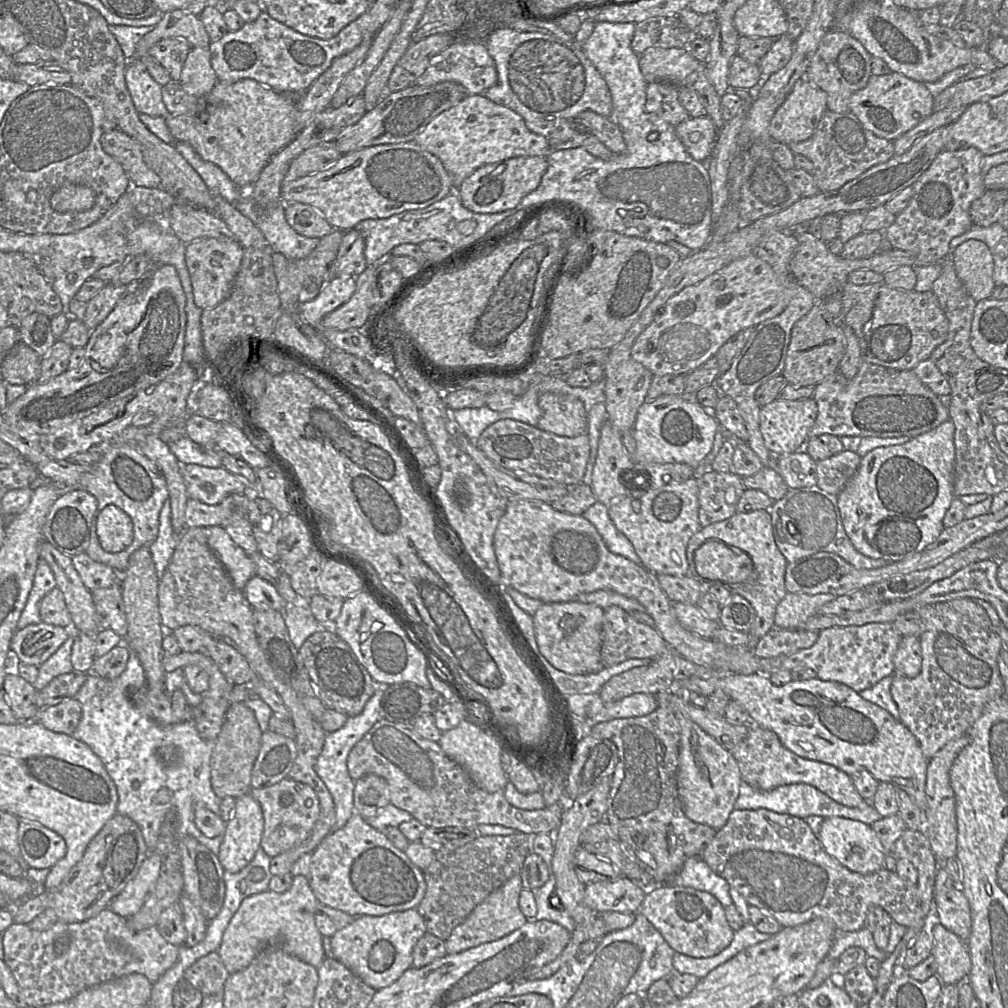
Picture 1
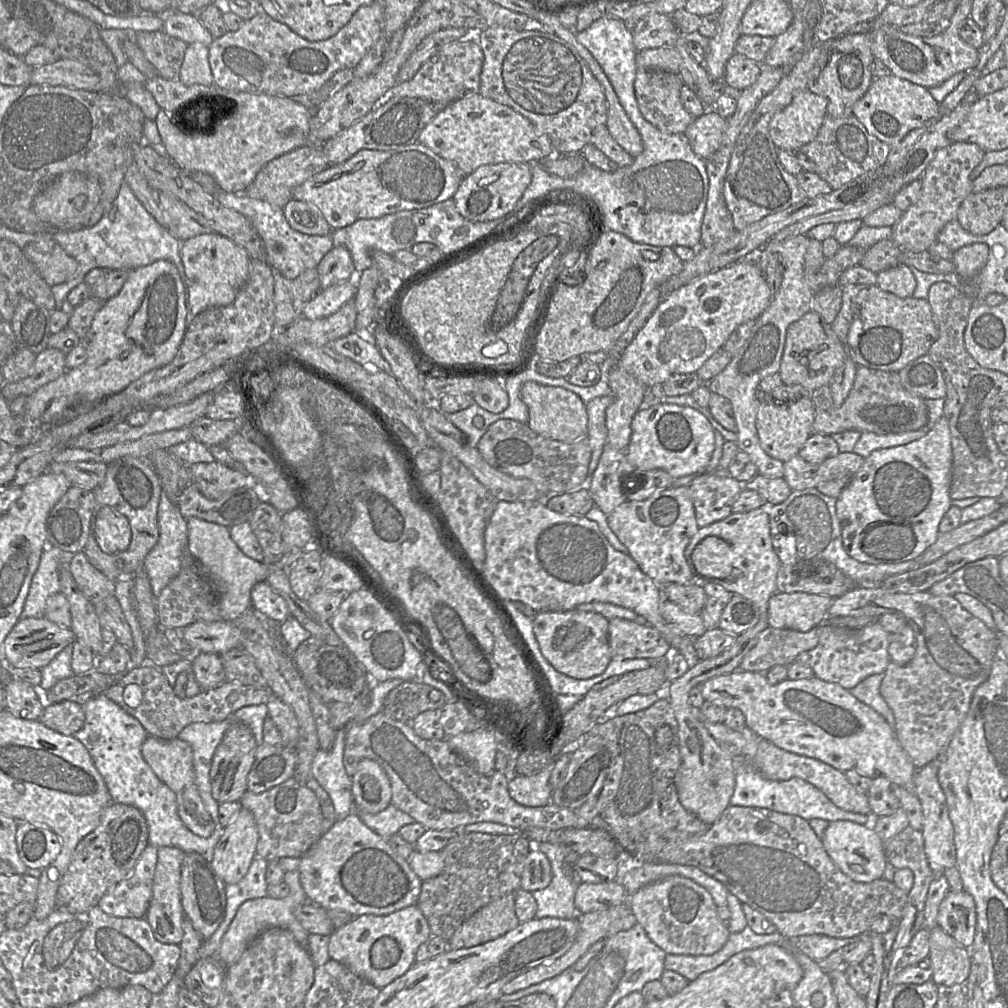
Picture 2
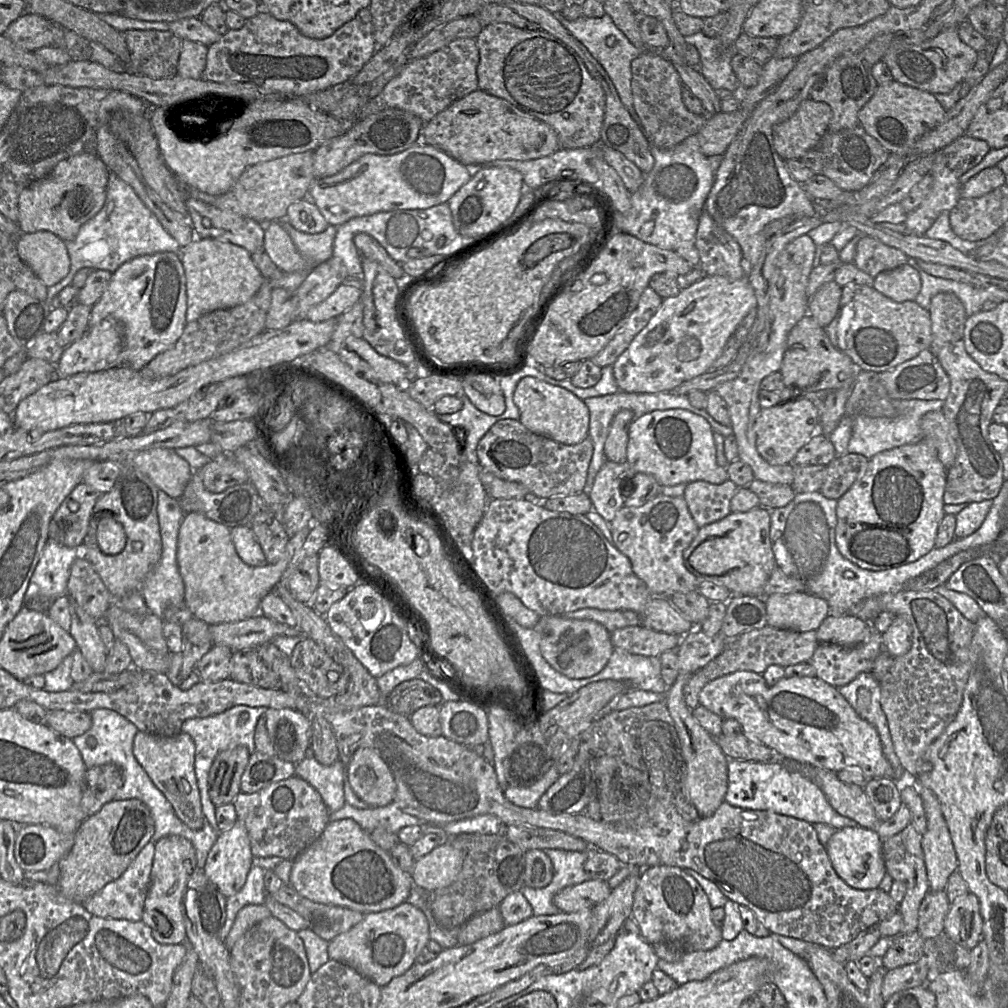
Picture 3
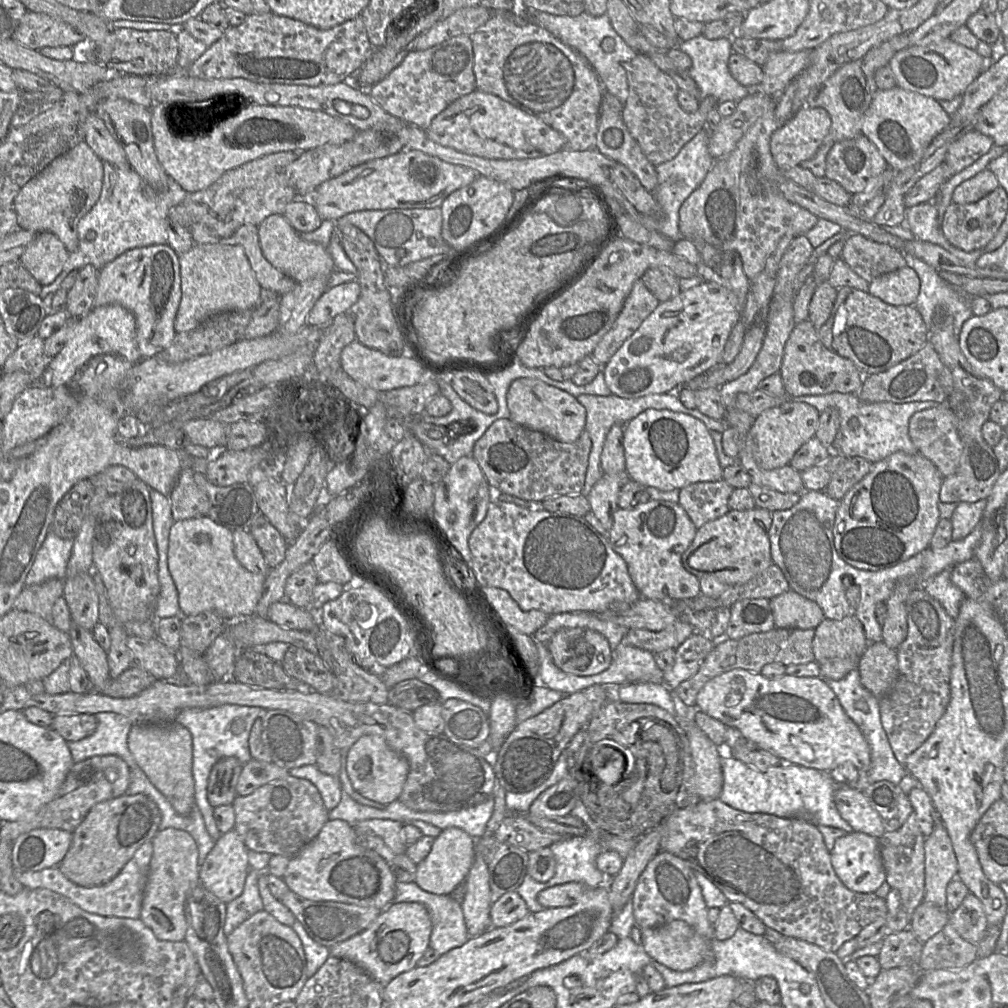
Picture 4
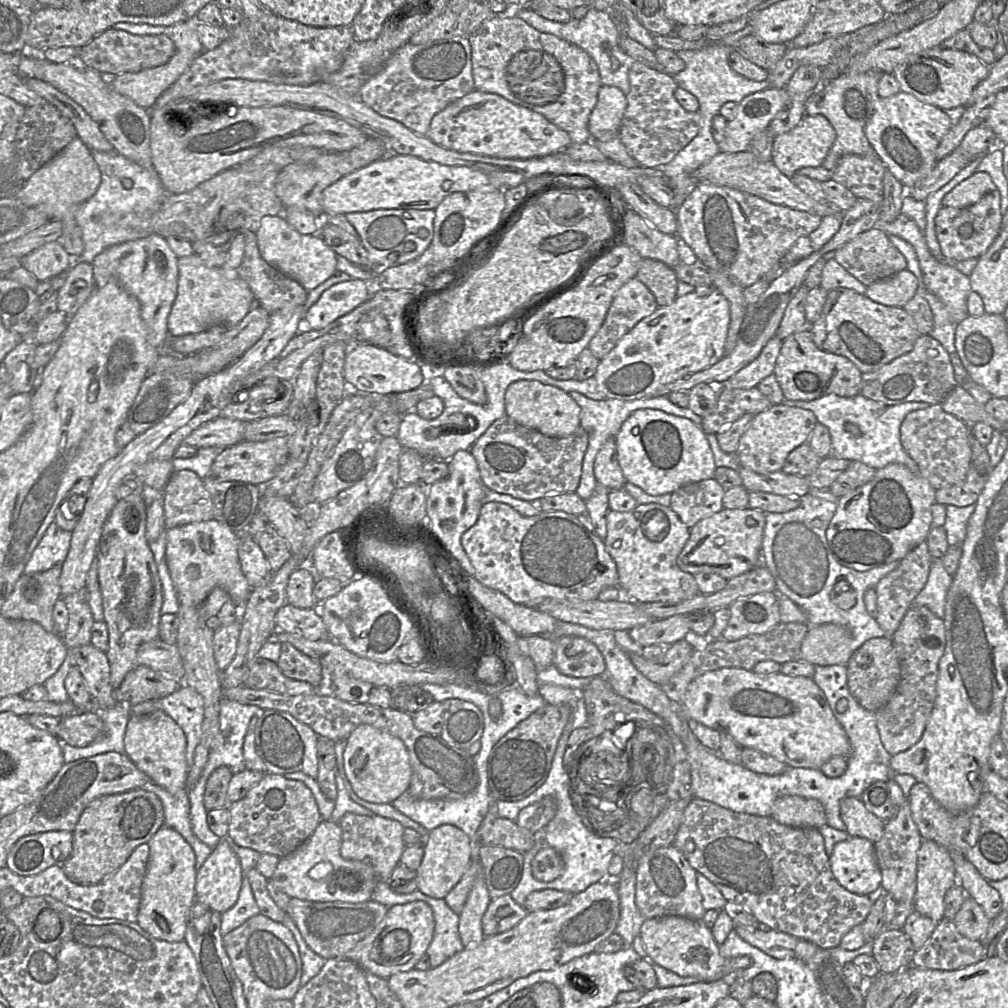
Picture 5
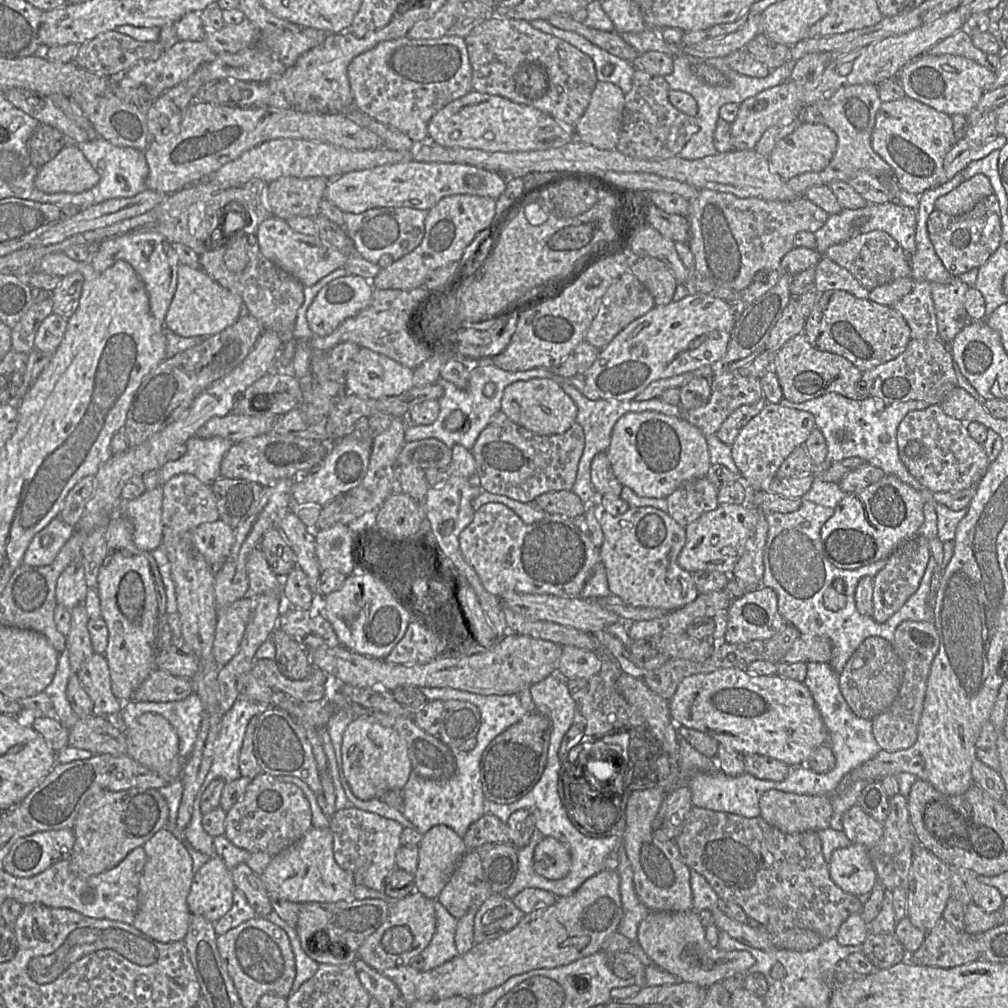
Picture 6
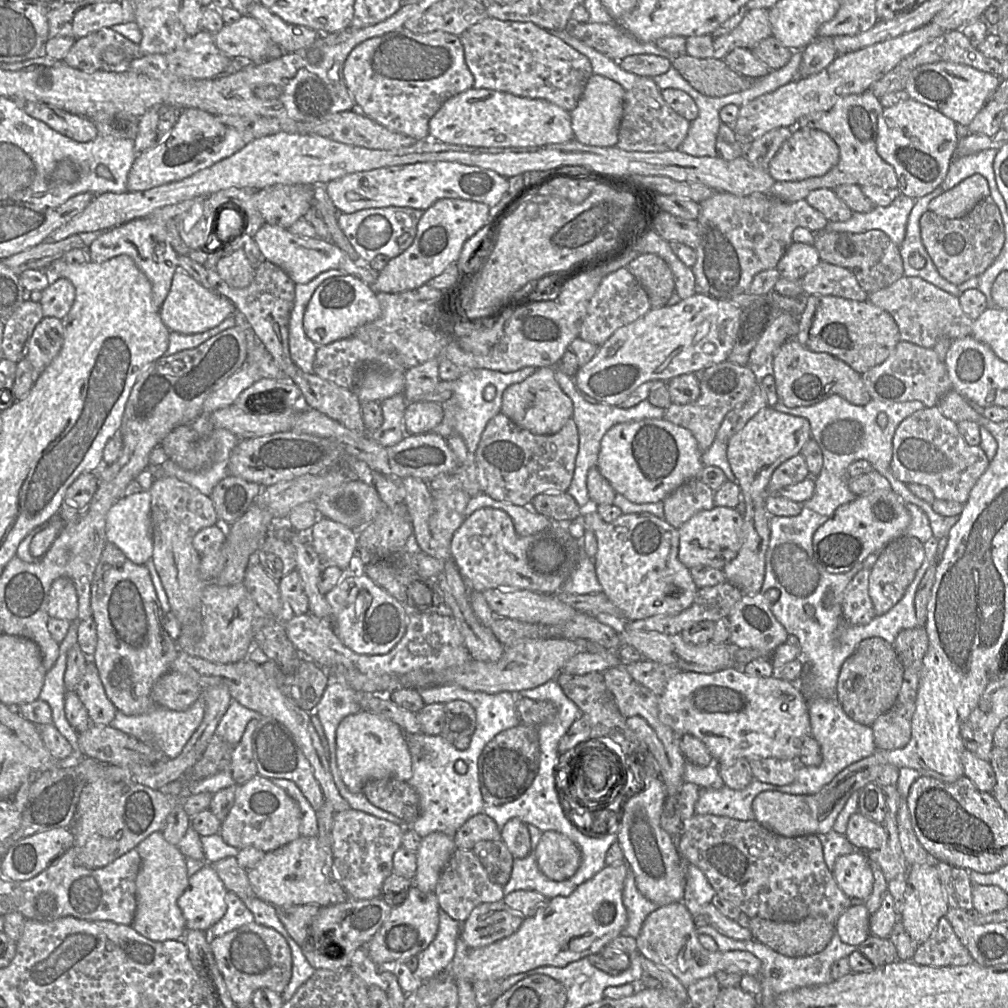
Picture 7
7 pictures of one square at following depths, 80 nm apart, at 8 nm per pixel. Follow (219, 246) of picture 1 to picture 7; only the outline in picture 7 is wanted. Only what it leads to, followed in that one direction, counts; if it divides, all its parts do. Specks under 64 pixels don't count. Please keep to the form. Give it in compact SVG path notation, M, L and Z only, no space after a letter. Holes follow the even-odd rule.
M178 266L168 295L159 311L162 322L170 331L196 334L216 327L222 321L231 317L236 312L236 308L229 299L214 290L203 287L182 267Z

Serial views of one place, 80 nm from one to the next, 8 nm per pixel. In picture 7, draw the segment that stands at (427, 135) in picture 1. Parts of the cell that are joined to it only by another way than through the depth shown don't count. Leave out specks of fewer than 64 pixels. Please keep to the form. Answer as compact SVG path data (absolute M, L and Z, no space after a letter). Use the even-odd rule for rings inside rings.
M472 87L447 99L429 120L429 137L447 144L486 147L530 147L574 138L570 113L544 99Z

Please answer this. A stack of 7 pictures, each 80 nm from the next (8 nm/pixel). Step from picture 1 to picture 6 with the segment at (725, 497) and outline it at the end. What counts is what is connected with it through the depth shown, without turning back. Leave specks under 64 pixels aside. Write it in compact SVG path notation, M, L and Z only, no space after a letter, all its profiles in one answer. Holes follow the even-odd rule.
M698 478L679 486L667 499L667 513L681 527L715 510L718 489L706 478Z

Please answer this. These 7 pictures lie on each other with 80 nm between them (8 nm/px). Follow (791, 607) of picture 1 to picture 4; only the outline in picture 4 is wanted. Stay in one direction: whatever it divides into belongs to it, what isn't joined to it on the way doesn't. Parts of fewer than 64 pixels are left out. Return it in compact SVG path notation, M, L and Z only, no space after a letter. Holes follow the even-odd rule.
M790 590L770 599L770 606L778 628L815 629L824 620L817 603Z

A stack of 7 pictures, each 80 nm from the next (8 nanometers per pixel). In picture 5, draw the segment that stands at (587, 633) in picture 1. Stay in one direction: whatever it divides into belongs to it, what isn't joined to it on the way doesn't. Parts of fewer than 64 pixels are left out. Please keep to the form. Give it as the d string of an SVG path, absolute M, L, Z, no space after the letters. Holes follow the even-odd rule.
M562 636L555 642L553 665L564 675L598 677L605 671L604 658L595 644L578 636Z

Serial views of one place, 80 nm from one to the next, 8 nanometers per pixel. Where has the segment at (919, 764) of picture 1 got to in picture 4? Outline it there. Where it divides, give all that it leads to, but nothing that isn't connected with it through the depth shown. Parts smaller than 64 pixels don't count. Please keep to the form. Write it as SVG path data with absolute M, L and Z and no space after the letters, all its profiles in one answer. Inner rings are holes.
M734 669L709 680L699 691L695 706L726 727L738 729L742 737L774 753L782 763L829 773L841 764L851 763L859 770L871 761L868 742L858 726L847 716L833 690L821 677L782 675L767 679L760 673Z

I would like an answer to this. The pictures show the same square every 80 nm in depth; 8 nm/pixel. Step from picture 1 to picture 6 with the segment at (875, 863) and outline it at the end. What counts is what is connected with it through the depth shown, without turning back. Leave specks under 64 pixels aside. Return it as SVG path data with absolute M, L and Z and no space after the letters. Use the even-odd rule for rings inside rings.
M862 844L836 849L828 865L833 882L851 895L870 894L878 879L868 848Z

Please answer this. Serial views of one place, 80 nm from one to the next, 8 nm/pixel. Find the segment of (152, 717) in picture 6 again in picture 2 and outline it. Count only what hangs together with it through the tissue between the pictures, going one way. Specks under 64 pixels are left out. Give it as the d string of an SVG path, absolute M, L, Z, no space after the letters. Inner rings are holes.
M148 736L141 746L141 753L159 780L165 783L175 793L178 814L185 826L197 836L203 838L211 836L216 825L205 809L198 792L193 769L191 746L178 738L161 740L153 736Z

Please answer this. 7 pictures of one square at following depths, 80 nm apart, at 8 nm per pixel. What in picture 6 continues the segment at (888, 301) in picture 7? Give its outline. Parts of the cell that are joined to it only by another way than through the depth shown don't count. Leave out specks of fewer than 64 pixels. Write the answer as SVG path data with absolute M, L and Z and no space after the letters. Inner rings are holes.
M915 281L910 293L892 306L910 328L911 339L938 339L938 328L930 282Z

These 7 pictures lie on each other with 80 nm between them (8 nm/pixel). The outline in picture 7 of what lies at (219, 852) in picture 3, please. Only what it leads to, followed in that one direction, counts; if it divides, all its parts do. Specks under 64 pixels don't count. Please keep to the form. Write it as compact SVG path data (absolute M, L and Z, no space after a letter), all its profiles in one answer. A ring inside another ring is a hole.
M210 863L188 879L177 904L187 930L209 931L226 912L227 890Z

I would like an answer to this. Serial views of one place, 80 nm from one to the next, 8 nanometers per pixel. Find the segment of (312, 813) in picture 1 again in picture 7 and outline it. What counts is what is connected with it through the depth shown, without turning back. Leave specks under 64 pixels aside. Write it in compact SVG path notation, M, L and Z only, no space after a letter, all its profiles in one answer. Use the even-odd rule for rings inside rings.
M257 774L237 787L234 803L218 834L234 848L254 847L267 853L299 838L301 819L297 802L271 779Z

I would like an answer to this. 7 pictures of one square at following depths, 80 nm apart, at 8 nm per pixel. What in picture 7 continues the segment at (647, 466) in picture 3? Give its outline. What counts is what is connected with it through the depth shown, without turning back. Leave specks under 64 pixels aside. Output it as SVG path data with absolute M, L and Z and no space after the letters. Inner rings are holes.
M646 418L634 422L618 423L612 426L601 440L597 468L616 493L636 504L657 503L686 481L698 478L704 465L702 452L690 430L665 419Z

